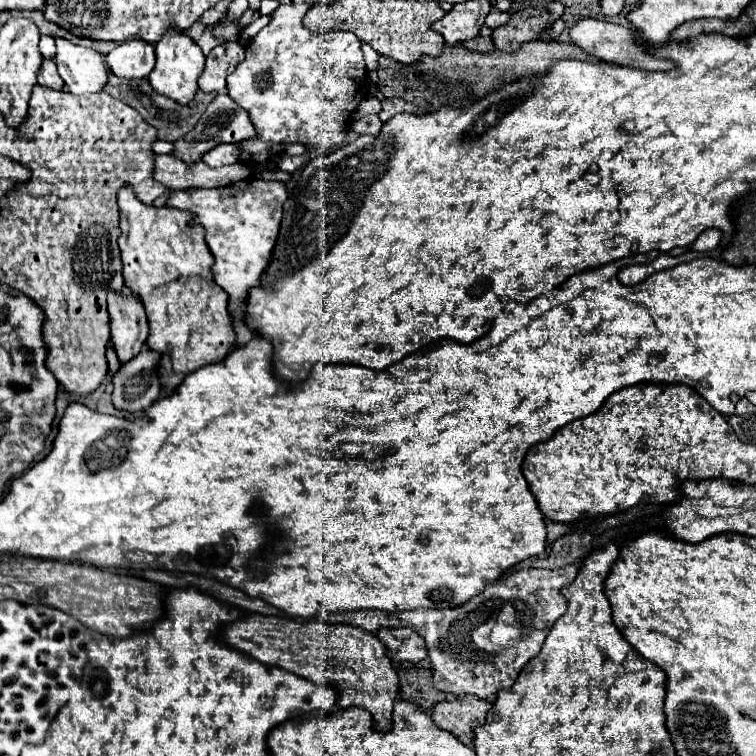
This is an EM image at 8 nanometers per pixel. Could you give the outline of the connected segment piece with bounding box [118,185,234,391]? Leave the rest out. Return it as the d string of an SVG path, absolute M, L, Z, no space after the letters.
M126 185L118 191L118 207L120 207L120 259L122 259L122 273L124 283L136 291L138 297L144 301L150 335L148 345L152 351L164 353L164 387L166 391L180 385L180 381L192 373L194 369L222 361L228 353L230 345L234 343L234 329L232 319L228 317L228 295L214 283L212 279L212 263L214 257L204 241L204 227L190 225L194 215L174 207L154 207L142 203L134 189Z

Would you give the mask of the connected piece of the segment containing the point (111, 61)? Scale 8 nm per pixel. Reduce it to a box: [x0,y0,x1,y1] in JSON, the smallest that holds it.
[106,39,156,79]

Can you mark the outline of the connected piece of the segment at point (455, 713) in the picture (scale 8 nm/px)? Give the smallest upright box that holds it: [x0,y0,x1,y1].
[432,695,490,743]

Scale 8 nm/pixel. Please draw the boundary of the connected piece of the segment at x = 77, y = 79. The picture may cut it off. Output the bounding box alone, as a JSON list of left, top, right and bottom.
[54,37,106,95]

